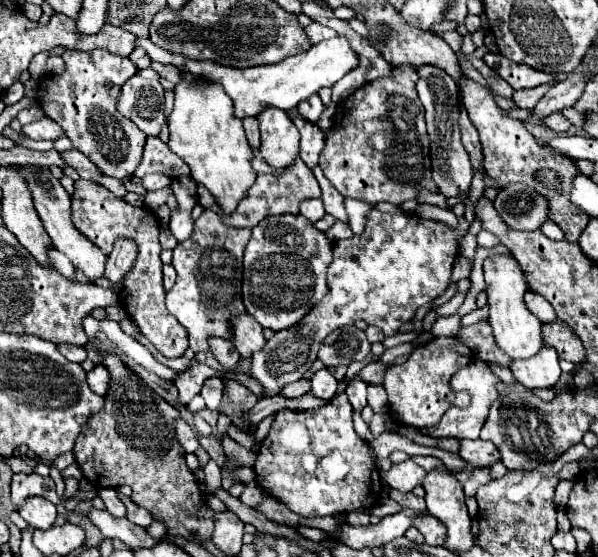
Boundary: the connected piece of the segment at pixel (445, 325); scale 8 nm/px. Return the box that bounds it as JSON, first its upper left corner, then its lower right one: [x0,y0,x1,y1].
[432,316,460,336]

